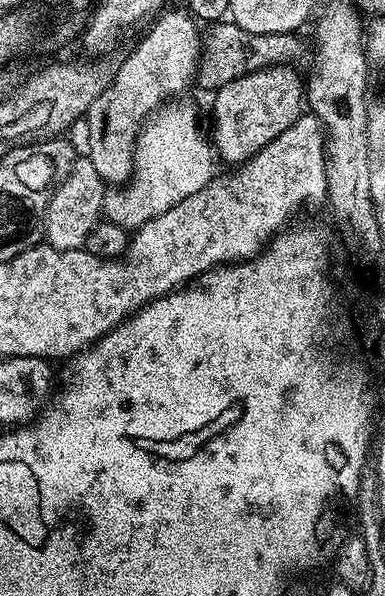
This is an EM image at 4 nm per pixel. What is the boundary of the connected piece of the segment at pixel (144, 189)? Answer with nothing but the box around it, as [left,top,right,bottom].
[102,100,216,231]

